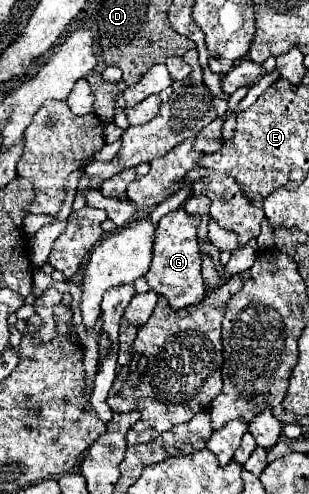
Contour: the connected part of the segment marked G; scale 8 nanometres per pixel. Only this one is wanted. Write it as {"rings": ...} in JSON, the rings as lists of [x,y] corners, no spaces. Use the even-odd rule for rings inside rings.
{"rings":[[[183,208],[165,214],[157,226],[157,238],[153,246],[153,262],[149,272],[145,274],[151,290],[159,292],[167,298],[171,308],[181,310],[191,304],[199,304],[205,294],[205,286],[201,280],[201,252],[197,244],[197,226],[201,218],[187,214]]]}

